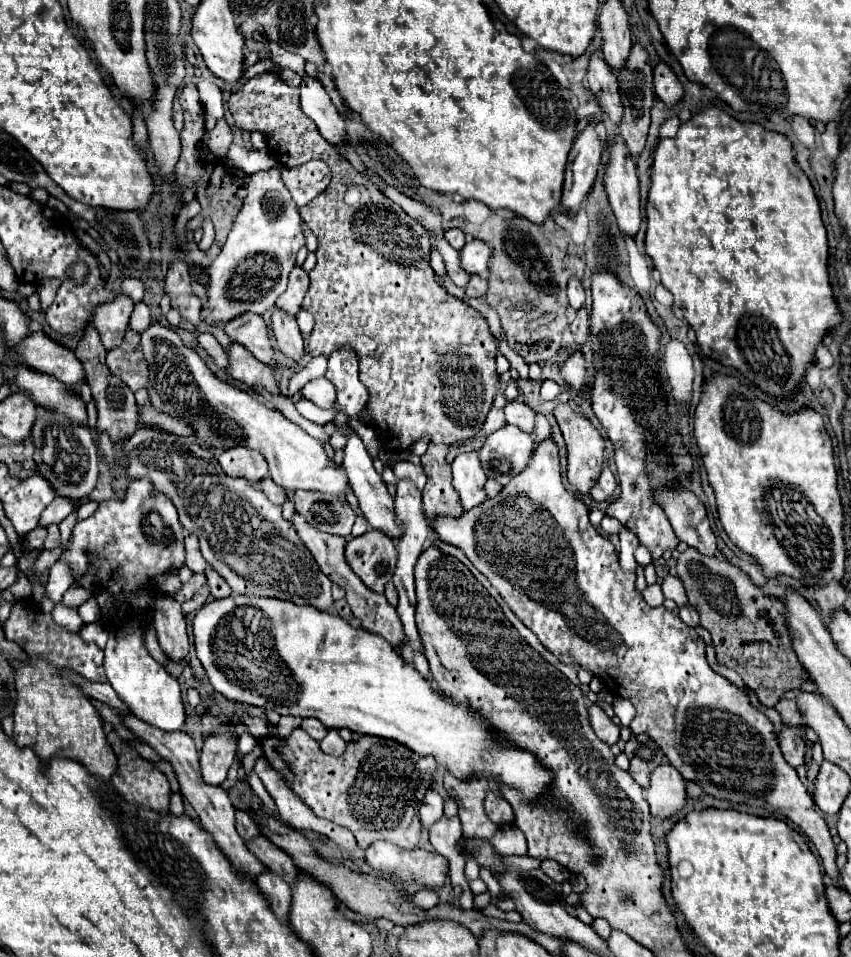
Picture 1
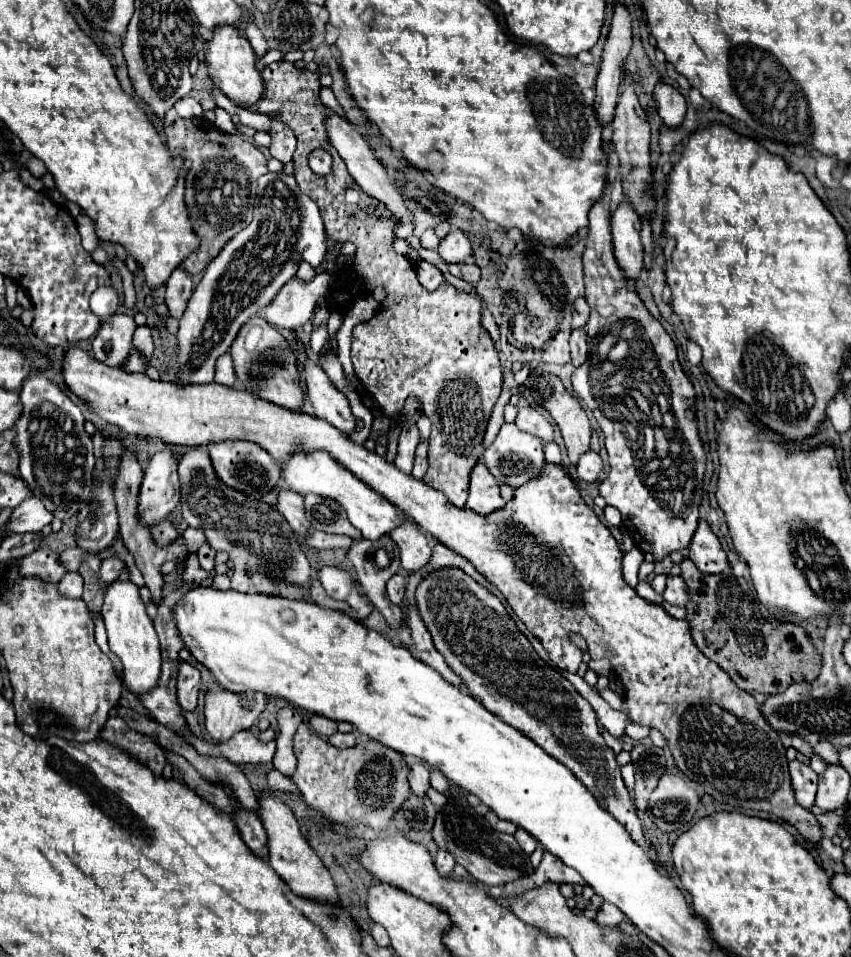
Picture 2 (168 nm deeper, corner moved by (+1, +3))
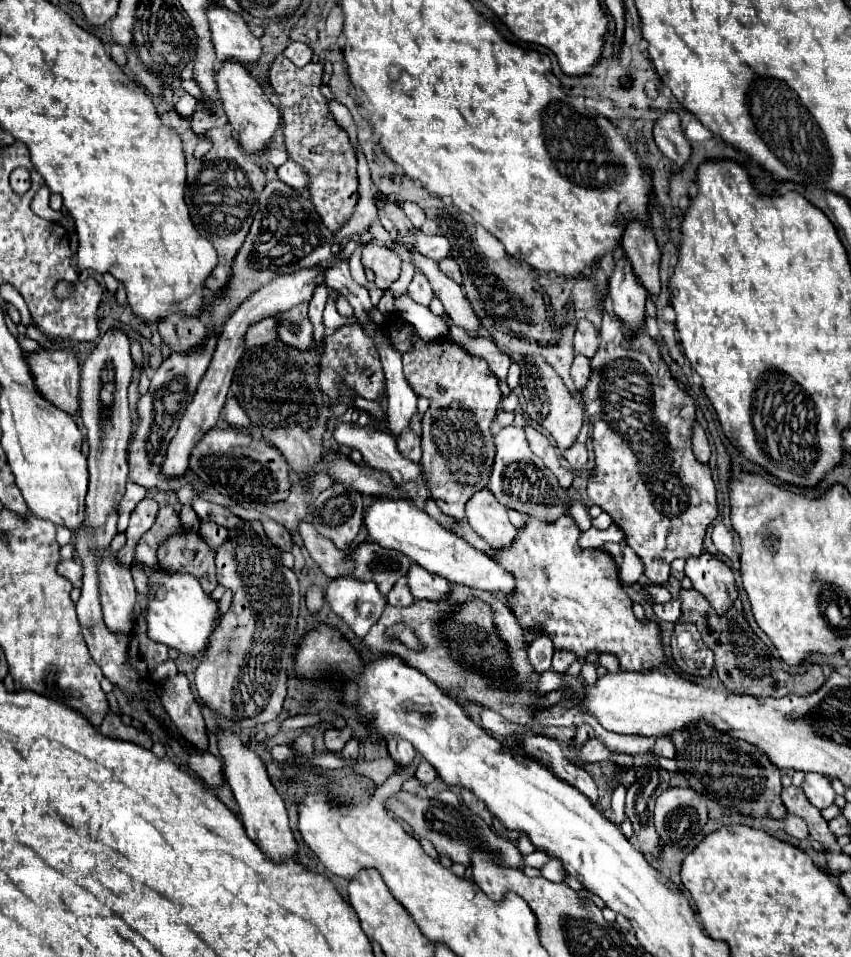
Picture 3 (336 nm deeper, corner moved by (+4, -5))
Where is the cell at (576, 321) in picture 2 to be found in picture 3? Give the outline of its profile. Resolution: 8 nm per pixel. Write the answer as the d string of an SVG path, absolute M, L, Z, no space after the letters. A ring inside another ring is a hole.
M581 319L579 325L577 325L577 331L575 331L575 353L583 355L583 357L587 357L591 361L595 357L597 349L599 349L597 329L589 321Z

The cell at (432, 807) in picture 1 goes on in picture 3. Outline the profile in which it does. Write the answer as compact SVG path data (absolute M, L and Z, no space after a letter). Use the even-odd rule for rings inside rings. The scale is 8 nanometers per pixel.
M389 735L389 739L387 739L387 749L389 749L389 755L391 755L395 761L401 761L403 765L407 765L407 763L415 757L413 745L409 745L409 741L405 741L405 739L401 739L401 737L395 737L395 735Z

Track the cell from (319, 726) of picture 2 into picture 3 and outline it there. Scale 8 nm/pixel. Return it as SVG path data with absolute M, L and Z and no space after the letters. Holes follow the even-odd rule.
M349 727L329 729L329 731L325 731L323 741L325 741L325 747L327 747L331 753L339 753L351 737L353 737L353 731L351 731Z

